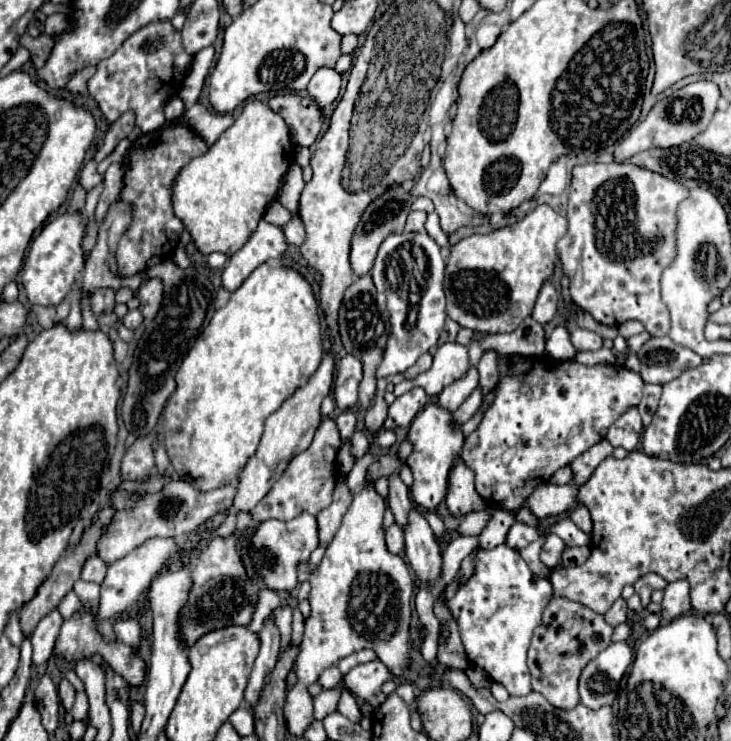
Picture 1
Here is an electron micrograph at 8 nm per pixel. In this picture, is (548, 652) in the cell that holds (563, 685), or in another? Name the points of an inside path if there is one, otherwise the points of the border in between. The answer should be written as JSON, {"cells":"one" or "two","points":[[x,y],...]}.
{"cells":"one","points":[[547,672]]}

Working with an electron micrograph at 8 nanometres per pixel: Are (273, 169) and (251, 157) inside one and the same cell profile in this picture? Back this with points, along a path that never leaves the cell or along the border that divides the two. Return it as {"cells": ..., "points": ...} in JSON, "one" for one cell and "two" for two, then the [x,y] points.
{"cells":"one","points":[[263,163]]}

